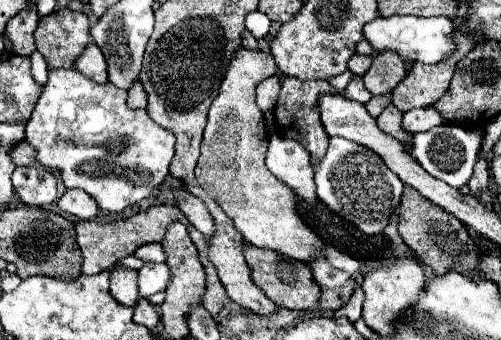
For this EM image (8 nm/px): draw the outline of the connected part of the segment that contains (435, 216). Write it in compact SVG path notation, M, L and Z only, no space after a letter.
M405 184L403 200L397 208L397 224L399 234L403 242L413 250L413 254L429 268L433 268L435 274L443 274L449 270L455 270L459 274L475 278L477 272L477 258L481 252L473 244L467 226L461 224L453 214L441 210L437 204L429 202L425 196L421 196L417 190L413 190L409 184Z

